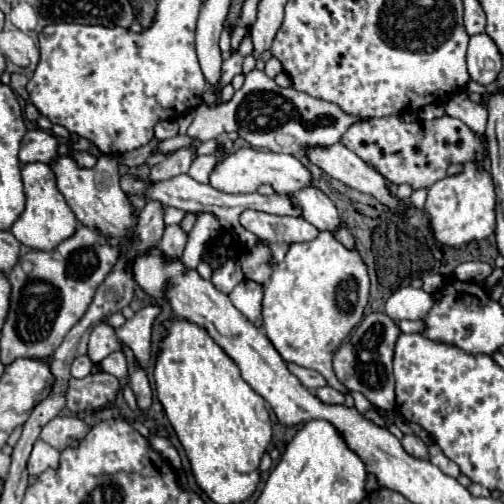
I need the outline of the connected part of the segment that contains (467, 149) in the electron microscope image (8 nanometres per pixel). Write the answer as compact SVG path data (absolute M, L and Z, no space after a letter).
M400 116L372 118L348 128L340 140L346 148L356 152L366 164L376 168L392 184L410 184L412 188L432 186L446 176L452 162L482 162L482 138L472 134L468 126L452 116L442 116L430 122L416 120L412 124L402 122Z

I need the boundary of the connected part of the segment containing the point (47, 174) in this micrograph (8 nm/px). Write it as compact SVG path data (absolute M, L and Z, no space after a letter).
M24 164L22 166L22 182L24 182L24 194L26 194L26 208L20 214L20 218L12 224L10 232L28 248L32 250L46 250L50 252L56 248L62 240L70 238L76 230L76 216L68 208L64 196L56 188L56 176L48 164Z

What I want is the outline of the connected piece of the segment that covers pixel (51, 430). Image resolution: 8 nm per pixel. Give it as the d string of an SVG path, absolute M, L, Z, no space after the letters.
M56 416L42 428L40 440L48 442L56 450L64 450L66 446L76 446L86 432L88 432L88 426L80 418Z

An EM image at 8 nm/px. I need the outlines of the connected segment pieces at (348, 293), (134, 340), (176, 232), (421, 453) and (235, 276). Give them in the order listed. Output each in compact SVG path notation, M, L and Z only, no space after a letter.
M318 232L318 236L314 240L290 246L284 260L274 266L274 272L268 280L268 284L264 286L264 302L262 302L264 304L264 308L262 308L264 332L266 332L268 340L274 344L274 348L278 350L278 354L286 362L294 362L298 366L318 370L328 382L328 386L345 394L348 392L354 398L358 412L372 410L374 406L360 392L348 390L337 379L334 370L332 370L332 356L334 356L334 350L340 346L340 342L348 336L348 332L362 320L362 314L364 314L364 308L368 302L368 290L370 290L368 266L364 264L360 250L358 248L350 250L344 244L340 244L334 238L334 232Z
M154 304L144 306L132 320L126 320L124 326L116 328L118 340L128 344L142 368L146 368L150 358L150 336L152 336L152 322L160 314L160 308Z
M168 226L168 228L164 230L162 240L160 240L160 250L164 252L164 256L166 256L168 260L180 258L182 252L184 252L186 240L188 240L188 234L186 234L180 226Z
M404 436L402 440L402 448L410 454L410 456L416 456L416 458L422 458L422 460L426 460L428 458L428 448L426 448L426 444L418 438L418 436Z
M236 258L226 260L224 264L220 264L220 268L216 268L214 274L212 274L214 286L224 294L230 294L234 290L234 286L240 284L242 280L244 280L244 274L242 274L240 262Z

